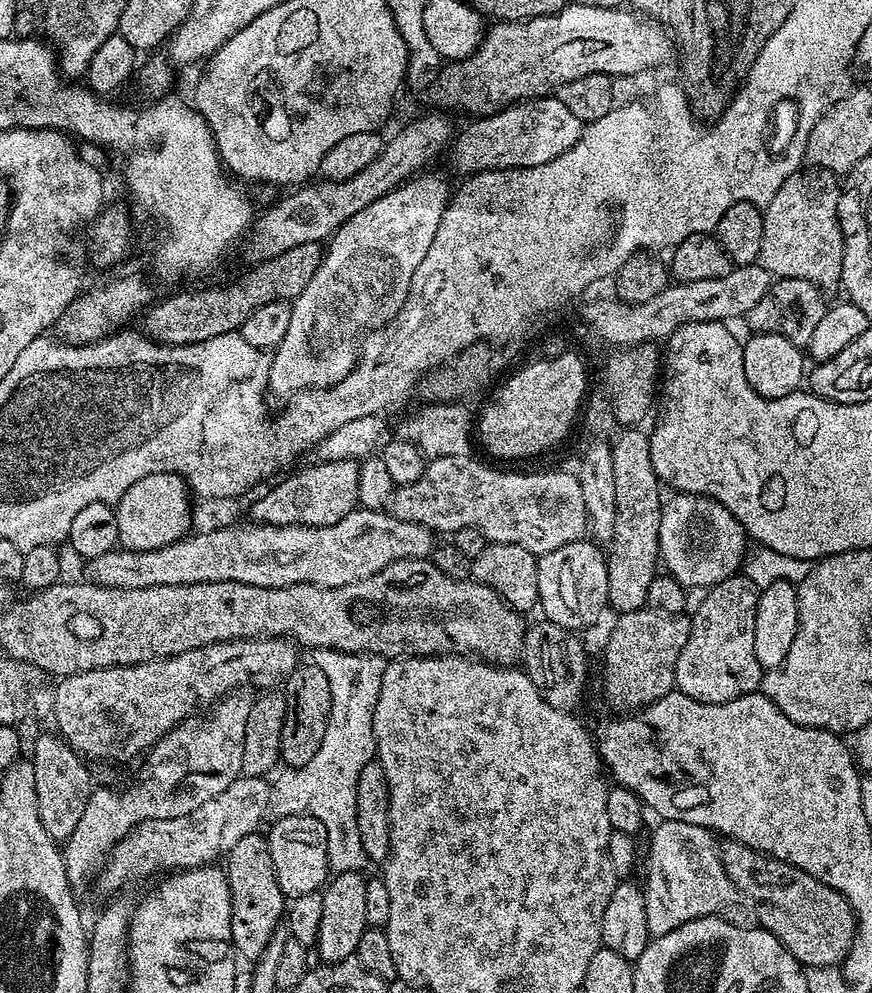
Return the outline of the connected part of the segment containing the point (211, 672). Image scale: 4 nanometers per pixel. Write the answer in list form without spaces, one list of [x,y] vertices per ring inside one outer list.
[[[261,638],[259,640],[227,640],[221,644],[211,644],[195,648],[189,652],[183,652],[177,656],[165,656],[163,660],[151,660],[145,664],[130,664],[126,668],[99,668],[98,670],[86,670],[73,676],[66,676],[55,681],[54,702],[52,703],[51,715],[56,716],[56,724],[59,735],[63,736],[67,743],[79,753],[81,757],[89,758],[93,756],[96,760],[128,760],[131,756],[147,753],[156,741],[161,740],[171,728],[180,724],[183,720],[188,719],[189,715],[197,711],[199,704],[208,704],[212,706],[217,703],[229,690],[236,690],[239,684],[257,684],[257,689],[272,690],[277,687],[292,671],[298,667],[296,660],[297,645],[287,638]]]

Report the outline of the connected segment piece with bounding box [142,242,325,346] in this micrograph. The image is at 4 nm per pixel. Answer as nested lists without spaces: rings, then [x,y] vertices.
[[[302,242],[302,246],[294,246],[286,250],[286,254],[278,254],[274,258],[253,264],[245,276],[237,278],[233,284],[220,284],[217,288],[198,288],[194,292],[176,292],[164,301],[153,303],[143,313],[143,331],[157,344],[193,344],[206,338],[216,338],[218,334],[239,332],[240,328],[250,318],[250,314],[258,306],[266,306],[266,302],[278,302],[296,299],[310,278],[314,278],[314,270],[324,257],[323,243]]]

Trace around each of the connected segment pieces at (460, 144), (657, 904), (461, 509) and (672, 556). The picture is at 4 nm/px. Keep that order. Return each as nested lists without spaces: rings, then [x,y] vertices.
[[[555,95],[538,100],[521,100],[493,116],[476,118],[465,132],[457,131],[450,144],[452,164],[463,174],[493,172],[499,168],[533,168],[549,164],[578,142],[584,133],[581,124]]]
[[[661,819],[659,823],[648,844],[648,881],[642,884],[649,937],[673,934],[678,926],[694,918],[717,914],[736,930],[757,927],[757,909],[730,882],[719,858],[712,860],[711,872],[700,857],[700,848],[717,847],[717,837],[707,828],[690,822]]]
[[[445,454],[437,460],[429,459],[418,482],[401,484],[393,491],[386,505],[387,511],[400,520],[431,528],[436,534],[451,534],[462,530],[462,526],[474,526],[474,530],[482,530],[491,543],[526,546],[526,550],[538,558],[550,550],[558,550],[558,546],[566,546],[566,542],[585,539],[588,513],[584,511],[582,486],[573,473],[571,476],[568,472],[499,472],[474,457],[472,454]]]
[[[676,492],[663,501],[658,526],[660,559],[667,575],[674,577],[685,590],[713,588],[718,582],[741,571],[749,551],[749,537],[744,528],[711,496],[695,496],[689,492]]]

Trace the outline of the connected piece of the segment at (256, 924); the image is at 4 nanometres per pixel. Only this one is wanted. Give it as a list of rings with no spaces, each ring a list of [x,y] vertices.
[[[259,831],[246,834],[230,850],[226,857],[226,875],[230,890],[230,934],[233,949],[248,962],[255,962],[262,950],[270,942],[270,938],[278,931],[279,922],[286,912],[286,898],[278,886],[278,878],[274,874],[274,862],[270,858],[270,846],[267,835]]]

